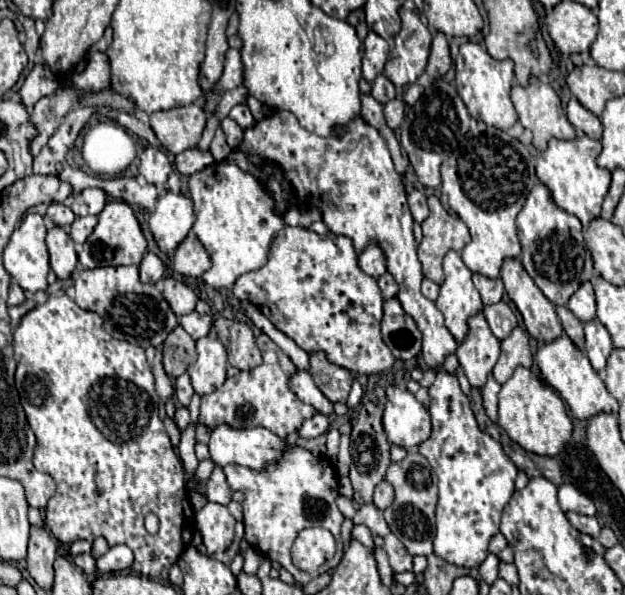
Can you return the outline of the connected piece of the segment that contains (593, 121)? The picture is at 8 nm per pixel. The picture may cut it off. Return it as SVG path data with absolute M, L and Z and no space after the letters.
M571 96L571 100L569 100L567 118L579 132L587 134L589 138L595 138L595 140L601 138L603 126L599 122L599 118L593 112L589 112L585 106L581 106L581 102L575 96Z

